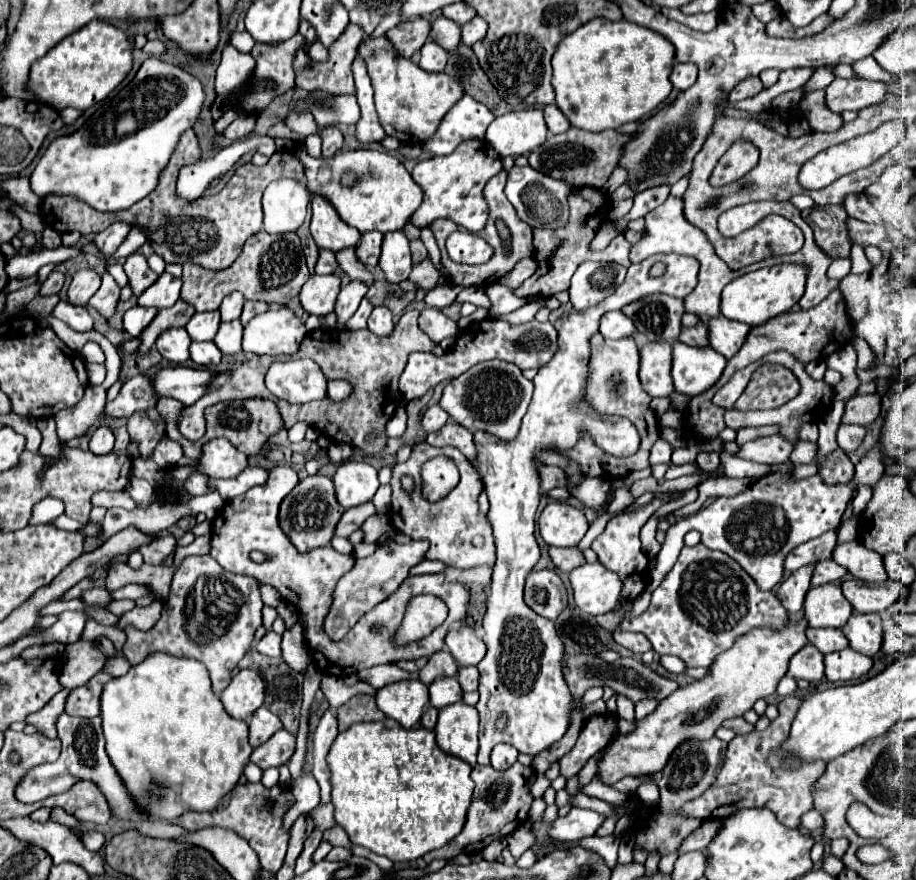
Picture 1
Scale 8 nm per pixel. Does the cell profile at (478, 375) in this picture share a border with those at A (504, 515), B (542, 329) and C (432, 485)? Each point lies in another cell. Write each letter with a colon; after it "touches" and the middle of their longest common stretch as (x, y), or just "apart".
A: touches (520, 424)
B: touches (487, 361)
C: apart

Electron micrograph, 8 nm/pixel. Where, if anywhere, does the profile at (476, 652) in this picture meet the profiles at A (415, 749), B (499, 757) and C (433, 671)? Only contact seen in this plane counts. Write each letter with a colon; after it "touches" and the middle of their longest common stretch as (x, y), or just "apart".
A: apart
B: apart
C: touches (452, 656)

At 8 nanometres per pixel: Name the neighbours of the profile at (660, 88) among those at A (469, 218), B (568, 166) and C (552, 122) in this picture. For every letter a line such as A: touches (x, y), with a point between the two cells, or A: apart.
A: apart
B: touches (592, 131)
C: touches (563, 113)

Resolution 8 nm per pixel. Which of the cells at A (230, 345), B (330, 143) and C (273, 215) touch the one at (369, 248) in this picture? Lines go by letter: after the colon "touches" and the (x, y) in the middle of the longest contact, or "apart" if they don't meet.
A: apart
B: apart
C: apart

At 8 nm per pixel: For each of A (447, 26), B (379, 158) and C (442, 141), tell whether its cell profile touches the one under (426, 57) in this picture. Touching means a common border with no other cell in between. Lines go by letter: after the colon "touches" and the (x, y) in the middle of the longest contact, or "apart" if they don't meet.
A: touches (438, 44)
B: apart
C: apart

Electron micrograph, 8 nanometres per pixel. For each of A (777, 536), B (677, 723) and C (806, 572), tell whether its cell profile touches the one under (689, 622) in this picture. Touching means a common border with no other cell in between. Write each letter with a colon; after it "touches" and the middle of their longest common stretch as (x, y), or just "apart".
A: touches (738, 565)
B: touches (745, 635)
C: touches (783, 605)

